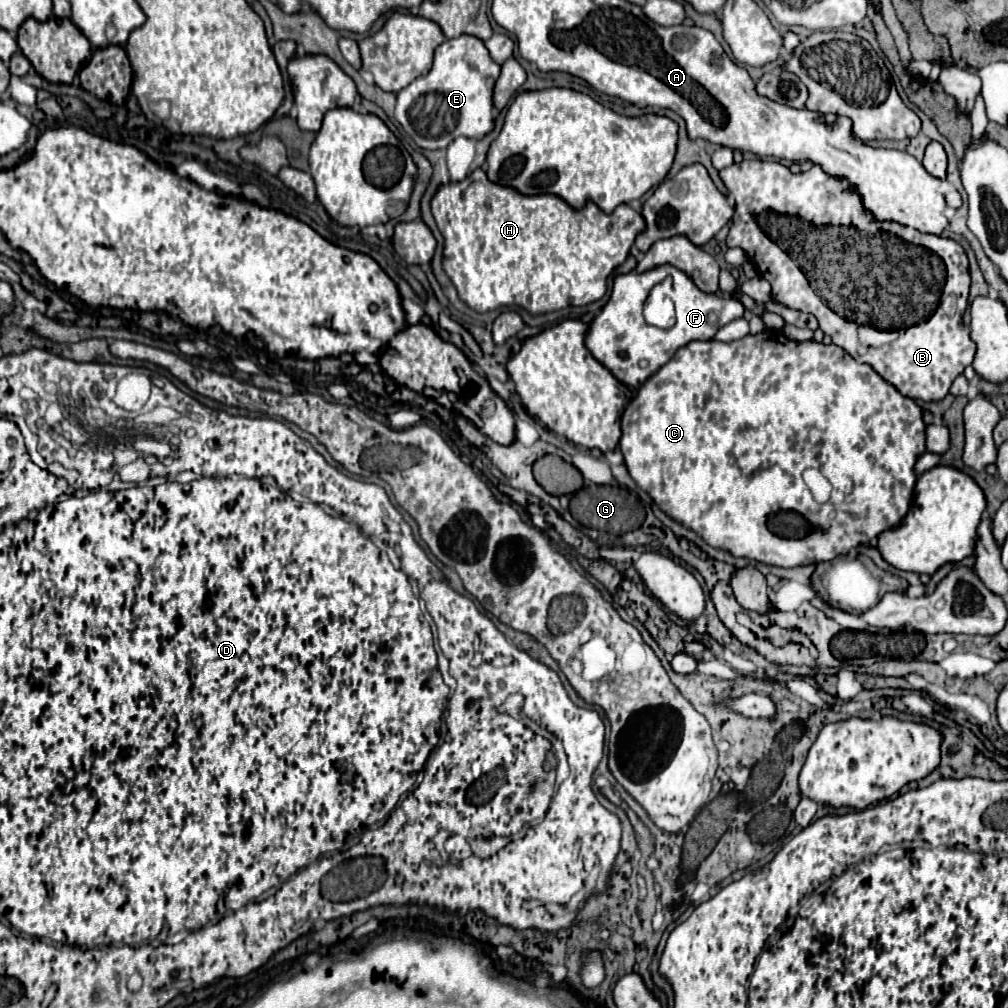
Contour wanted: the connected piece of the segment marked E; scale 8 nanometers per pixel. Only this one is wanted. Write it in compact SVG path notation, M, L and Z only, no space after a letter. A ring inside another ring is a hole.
M459 36L445 40L435 50L431 70L397 94L395 120L425 150L447 148L459 136L479 140L493 130L491 92L499 78L499 68L479 38Z

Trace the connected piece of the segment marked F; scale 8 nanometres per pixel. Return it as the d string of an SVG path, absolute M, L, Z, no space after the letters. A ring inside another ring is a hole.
M659 266L649 272L629 272L615 278L611 298L601 314L593 320L587 332L587 348L589 352L625 386L639 388L647 378L651 378L663 364L671 360L671 356L685 344L693 340L713 340L719 328L741 318L745 314L745 306L739 300L721 300L715 294L701 292L693 280L677 270L675 266ZM667 276L673 278L673 306L675 306L675 324L667 330L651 326L643 318L643 306L653 286L661 284Z

